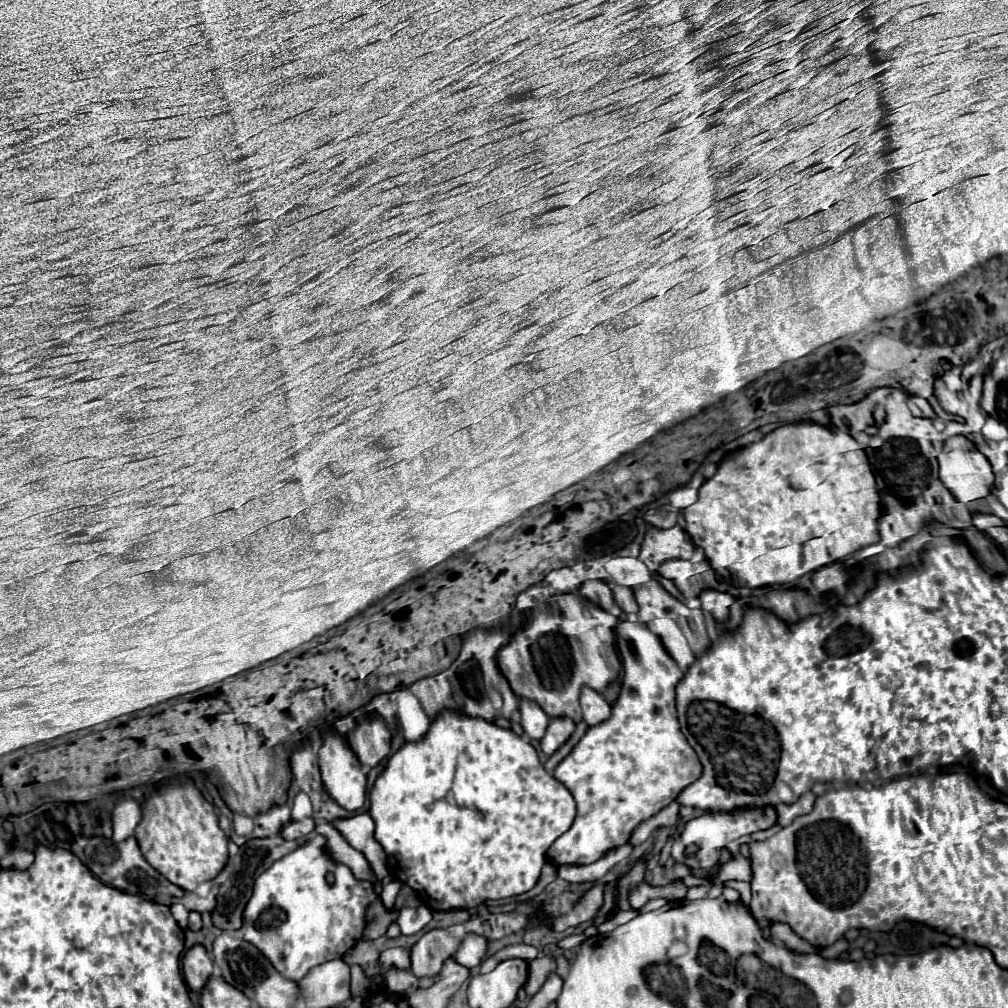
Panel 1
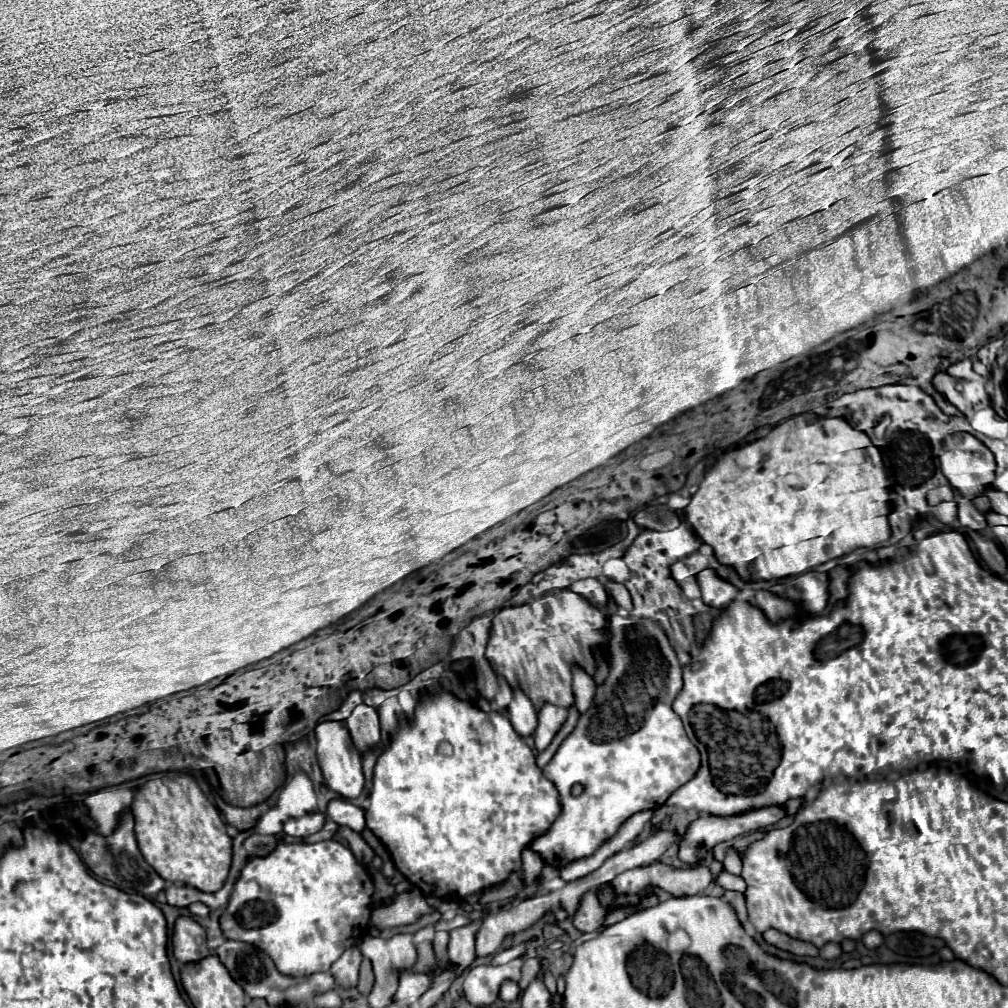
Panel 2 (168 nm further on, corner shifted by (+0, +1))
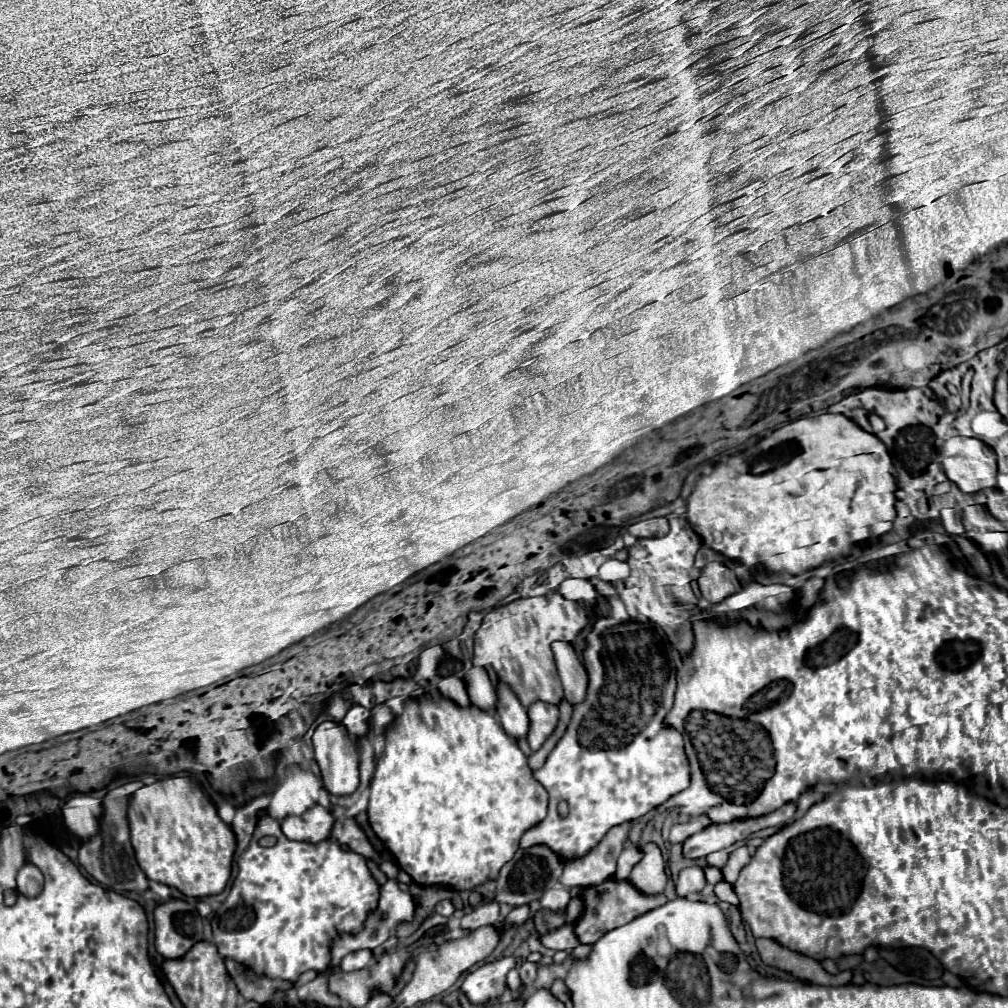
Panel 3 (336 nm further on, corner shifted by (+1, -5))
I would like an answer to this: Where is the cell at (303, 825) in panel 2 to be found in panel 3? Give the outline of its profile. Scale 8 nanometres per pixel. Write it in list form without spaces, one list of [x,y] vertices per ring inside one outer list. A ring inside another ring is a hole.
[[[315,806],[303,816],[289,816],[281,822],[281,830],[289,840],[299,842],[321,842],[329,838],[333,826],[333,814],[321,806]]]

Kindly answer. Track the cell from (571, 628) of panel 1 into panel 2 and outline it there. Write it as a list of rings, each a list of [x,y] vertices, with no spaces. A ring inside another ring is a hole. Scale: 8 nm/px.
[[[560,590],[558,594],[546,594],[542,598],[536,598],[532,602],[520,604],[520,606],[502,608],[492,618],[486,658],[488,658],[488,662],[498,666],[498,672],[506,678],[506,682],[512,688],[518,686],[520,690],[524,690],[524,694],[530,698],[530,702],[534,704],[536,710],[540,710],[544,704],[556,704],[556,706],[570,708],[574,704],[574,696],[572,696],[572,688],[570,688],[572,686],[570,668],[574,664],[578,664],[590,676],[594,674],[592,646],[606,640],[604,628],[606,628],[606,616],[600,614],[596,606],[592,606],[588,600],[580,598],[578,594],[574,594],[570,590]]]

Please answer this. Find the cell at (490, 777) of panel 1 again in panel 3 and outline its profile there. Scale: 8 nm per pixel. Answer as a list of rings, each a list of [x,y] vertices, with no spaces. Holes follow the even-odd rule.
[[[437,694],[437,696],[419,696],[419,698],[409,698],[405,702],[405,710],[401,716],[397,716],[387,734],[385,734],[385,756],[377,760],[377,768],[371,780],[371,798],[369,798],[369,824],[373,832],[379,836],[379,840],[389,848],[389,852],[395,856],[395,862],[401,870],[405,870],[415,884],[419,886],[449,886],[455,890],[473,890],[475,886],[485,884],[487,880],[497,880],[499,870],[513,858],[513,854],[519,848],[521,836],[537,826],[539,822],[545,820],[547,816],[547,804],[549,804],[549,794],[547,790],[533,778],[531,768],[527,766],[527,758],[517,746],[517,740],[511,738],[499,724],[499,720],[477,706],[467,706],[461,708],[453,700]]]

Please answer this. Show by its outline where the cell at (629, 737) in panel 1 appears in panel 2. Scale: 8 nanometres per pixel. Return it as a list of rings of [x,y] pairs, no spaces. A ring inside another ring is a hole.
[[[612,614],[608,618],[606,634],[610,674],[596,688],[594,702],[584,714],[580,714],[578,726],[572,734],[568,734],[568,738],[560,744],[560,750],[552,756],[552,762],[548,762],[542,770],[544,776],[558,788],[560,814],[544,834],[530,842],[530,848],[538,852],[546,864],[556,868],[564,868],[568,862],[594,854],[632,814],[660,808],[668,796],[692,780],[700,768],[700,754],[688,740],[680,716],[670,706],[682,690],[682,666],[678,664],[676,652],[672,650],[660,624],[646,618],[622,618]],[[574,784],[584,786],[580,796],[570,794]]]

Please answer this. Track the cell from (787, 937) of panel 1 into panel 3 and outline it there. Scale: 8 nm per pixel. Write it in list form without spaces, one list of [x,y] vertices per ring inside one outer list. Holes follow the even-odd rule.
[[[759,938],[757,950],[759,950],[761,960],[765,964],[787,970],[805,982],[821,984],[821,986],[843,986],[843,984],[851,982],[851,970],[843,970],[839,974],[829,974],[823,970],[819,960],[809,958],[805,954],[799,954],[795,950],[789,950],[785,946],[781,946],[777,940]]]

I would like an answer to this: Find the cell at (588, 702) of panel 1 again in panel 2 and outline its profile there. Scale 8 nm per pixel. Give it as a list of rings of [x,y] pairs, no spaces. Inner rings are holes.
[[[572,666],[572,692],[574,692],[574,704],[580,712],[586,712],[592,704],[596,684],[590,674],[586,674],[580,666]]]

